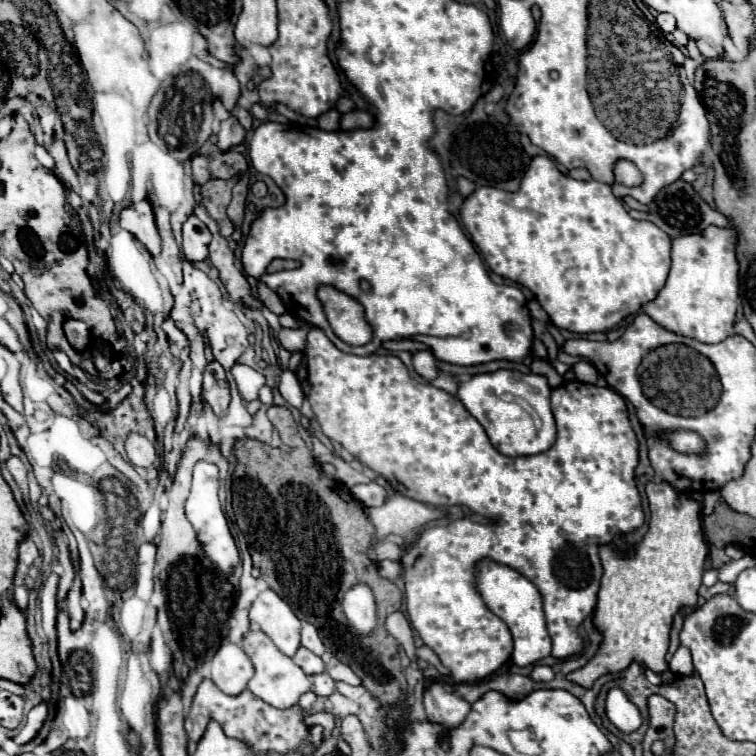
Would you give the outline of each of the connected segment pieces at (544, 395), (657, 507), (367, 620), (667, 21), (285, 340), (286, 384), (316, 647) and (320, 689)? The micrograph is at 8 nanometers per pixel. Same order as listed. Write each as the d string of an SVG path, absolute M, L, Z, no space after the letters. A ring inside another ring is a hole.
M499 369L495 373L473 375L459 385L457 397L465 409L483 425L489 441L507 457L535 455L547 451L555 443L555 419L549 405L551 387L541 375L523 375L519 371Z
M649 481L645 485L645 493L651 509L651 521L649 521L649 531L643 535L643 539L637 545L633 545L635 553L629 555L627 551L621 553L621 549L613 545L599 545L603 579L601 579L599 601L595 611L595 625L603 633L603 643L597 655L585 667L567 675L569 681L581 687L591 687L593 681L605 673L617 673L627 669L631 661L637 661L655 673L667 671L665 653L669 649L669 631L671 631L673 615L685 605L687 607L697 605L697 589L701 585L701 577L705 571L703 569L705 557L709 551L701 529L701 517L699 517L701 505L695 499L689 499L685 493L679 493L675 487L671 487L665 481L661 483Z
M357 583L341 597L341 609L355 635L371 635L377 625L377 605L371 587Z
M659 13L657 15L657 25L665 31L665 33L673 33L675 31L675 17L669 15L669 13Z
M303 325L301 329L281 329L279 333L279 345L291 353L305 349L305 337L311 325Z
M289 369L281 371L281 375L279 375L279 387L277 389L279 389L281 397L287 400L291 407L300 410L305 397L293 371L289 371Z
M303 623L303 627L301 627L301 647L313 651L319 657L325 653L325 645L319 639L317 627L313 627L311 623Z
M327 673L313 677L313 693L317 697L329 697L333 691L335 691L335 681Z

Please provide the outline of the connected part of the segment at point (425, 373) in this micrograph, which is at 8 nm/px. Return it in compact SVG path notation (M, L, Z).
M417 351L417 353L413 355L413 367L415 367L415 371L417 371L423 379L427 379L427 381L431 381L431 379L435 379L435 377L439 375L437 359L433 357L431 351Z

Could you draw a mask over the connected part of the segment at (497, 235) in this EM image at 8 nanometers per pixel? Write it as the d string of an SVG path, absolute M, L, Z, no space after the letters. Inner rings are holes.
M537 155L531 159L529 163L529 169L521 181L521 189L515 191L515 193L507 193L507 191L501 191L501 189L495 189L495 187L479 187L473 195L469 195L461 207L461 221L465 225L465 229L469 231L473 243L479 247L479 251L483 253L487 265L491 267L493 273L505 277L505 279L511 279L511 281L517 281L519 285L527 287L539 301L539 305L545 309L545 313L551 317L551 321L555 323L555 327L559 329L567 329L571 333L595 333L595 331L607 331L611 327L615 327L621 319L637 313L645 303L653 301L657 297L657 293L661 291L661 287L665 285L665 279L667 279L667 273L669 273L669 265L671 265L671 237L661 231L657 225L649 223L649 221L637 221L633 219L625 207L623 207L623 201L617 199L613 193L611 193L611 187L605 185L605 183L599 183L599 181L577 181L569 175L563 175L555 161L547 155Z

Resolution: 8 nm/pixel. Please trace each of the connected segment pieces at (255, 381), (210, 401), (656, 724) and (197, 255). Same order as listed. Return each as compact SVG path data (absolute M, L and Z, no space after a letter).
M235 365L233 377L237 379L238 391L246 401L257 399L260 389L266 385L265 377L261 377L259 371L253 371L247 365Z
M217 361L209 363L203 373L203 401L217 415L223 415L229 405L229 383L223 367Z
M651 695L649 697L649 729L647 735L643 739L643 753L651 755L651 743L655 739L665 739L663 731L669 731L669 739L667 739L667 747L671 751L675 739L671 735L673 731L673 719L675 719L675 707L671 701L667 701L661 695Z
M191 215L183 225L183 253L185 253L185 259L191 261L191 263L207 259L209 243L211 243L209 229L195 215Z

